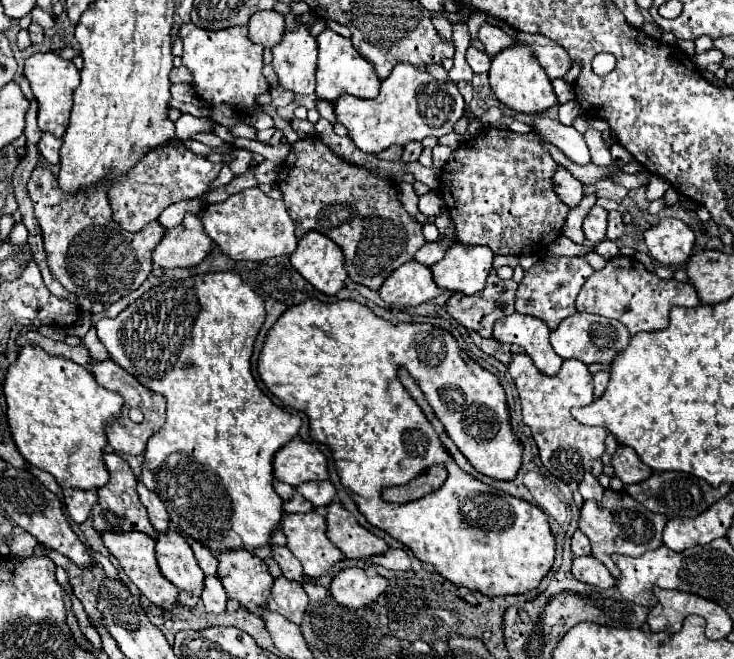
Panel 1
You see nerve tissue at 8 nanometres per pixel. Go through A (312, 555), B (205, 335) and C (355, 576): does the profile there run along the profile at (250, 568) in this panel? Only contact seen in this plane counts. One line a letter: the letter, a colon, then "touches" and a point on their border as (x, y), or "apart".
A: apart
B: touches (233, 549)
C: apart

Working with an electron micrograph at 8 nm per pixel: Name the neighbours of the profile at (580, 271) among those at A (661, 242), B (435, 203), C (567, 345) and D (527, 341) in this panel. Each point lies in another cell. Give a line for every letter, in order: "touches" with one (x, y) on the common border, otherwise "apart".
A: apart
B: apart
C: touches (563, 320)
D: touches (536, 317)

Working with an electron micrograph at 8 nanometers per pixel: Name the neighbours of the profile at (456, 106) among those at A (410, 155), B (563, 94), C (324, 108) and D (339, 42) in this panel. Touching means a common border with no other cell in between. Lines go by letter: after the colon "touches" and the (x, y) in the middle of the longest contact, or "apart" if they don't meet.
A: touches (411, 141)
B: apart
C: touches (334, 112)
D: touches (359, 97)

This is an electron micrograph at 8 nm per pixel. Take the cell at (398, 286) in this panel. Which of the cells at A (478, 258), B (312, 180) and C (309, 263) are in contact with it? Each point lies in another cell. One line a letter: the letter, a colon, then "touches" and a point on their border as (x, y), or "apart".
A: touches (434, 280)
B: touches (393, 271)
C: apart

